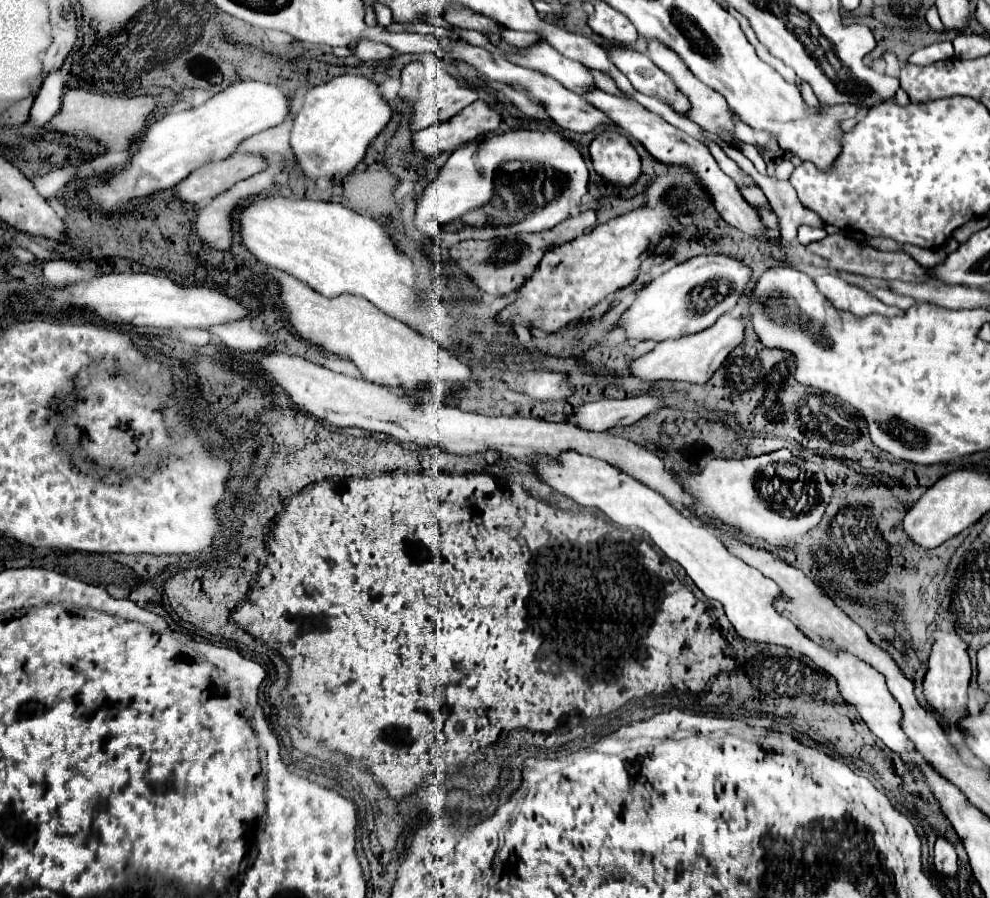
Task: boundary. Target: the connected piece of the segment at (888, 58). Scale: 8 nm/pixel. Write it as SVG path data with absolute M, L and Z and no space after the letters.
M886 52L883 59L886 61L886 73L890 76L899 77L901 66L897 57L891 52Z

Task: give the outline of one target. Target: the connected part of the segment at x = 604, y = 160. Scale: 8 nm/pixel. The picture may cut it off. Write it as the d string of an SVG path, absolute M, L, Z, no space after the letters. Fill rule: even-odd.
M599 131L589 153L593 169L619 187L627 187L639 177L639 155L629 139L617 131Z

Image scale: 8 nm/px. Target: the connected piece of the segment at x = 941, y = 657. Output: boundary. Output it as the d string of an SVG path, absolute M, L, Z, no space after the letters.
M933 633L933 647L929 657L929 669L923 681L923 693L929 705L939 711L949 723L957 723L967 713L967 687L971 679L971 661L967 655L969 645L955 633Z

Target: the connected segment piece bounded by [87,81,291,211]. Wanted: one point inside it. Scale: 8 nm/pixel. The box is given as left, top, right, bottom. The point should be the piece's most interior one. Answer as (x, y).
(179, 143)

